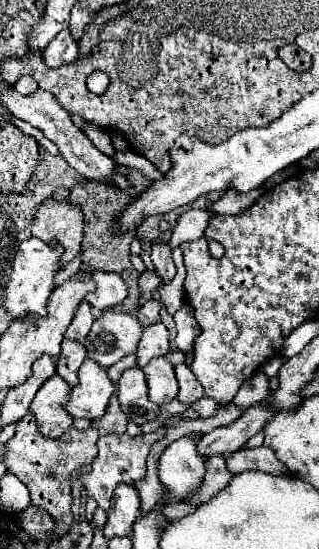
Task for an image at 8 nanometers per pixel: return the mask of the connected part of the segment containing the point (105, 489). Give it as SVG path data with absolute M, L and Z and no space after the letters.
M165 427L157 429L155 433L147 433L147 435L137 435L137 437L129 437L127 433L123 435L101 435L99 441L97 441L97 457L93 461L93 471L87 473L87 475L81 475L81 481L87 489L87 493L91 497L95 497L95 501L99 503L101 509L109 509L111 507L111 497L113 497L113 491L119 483L129 483L133 485L135 481L143 479L145 477L145 459L149 455L149 449L155 441L163 439L165 437Z

